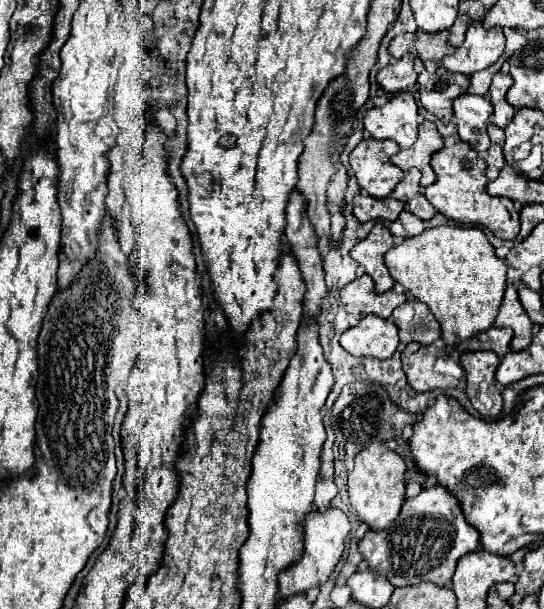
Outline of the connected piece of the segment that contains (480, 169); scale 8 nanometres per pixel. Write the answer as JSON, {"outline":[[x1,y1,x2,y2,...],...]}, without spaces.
{"outline":[[458,141,450,147,442,147,432,155,432,169,436,181,426,187,426,199,436,207,438,213,468,225,488,227,500,239,514,239,520,231,520,215,510,199,492,197,486,193,486,163,480,155,464,141]]}

